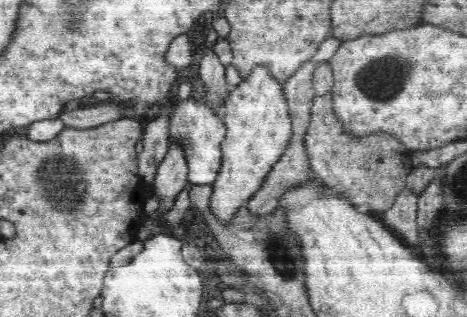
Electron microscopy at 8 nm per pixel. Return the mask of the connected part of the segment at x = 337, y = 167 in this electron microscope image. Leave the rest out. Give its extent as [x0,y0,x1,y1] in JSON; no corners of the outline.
[304,95,412,213]

